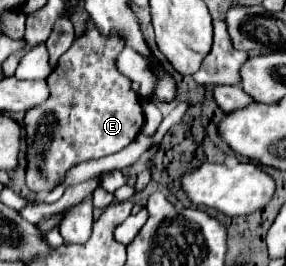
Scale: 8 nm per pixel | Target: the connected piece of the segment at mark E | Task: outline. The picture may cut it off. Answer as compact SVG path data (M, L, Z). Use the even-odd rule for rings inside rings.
M97 29L85 31L67 53L63 53L57 61L57 67L47 77L51 97L27 111L25 115L25 131L27 131L27 187L35 193L49 193L67 173L67 169L75 163L97 159L111 155L125 145L129 145L137 133L141 131L145 117L141 109L141 101L137 93L131 89L131 79L121 75L115 67L117 55L123 51L123 43L117 37L103 37Z

